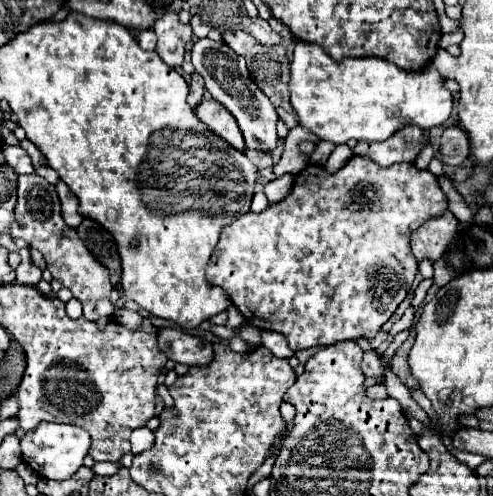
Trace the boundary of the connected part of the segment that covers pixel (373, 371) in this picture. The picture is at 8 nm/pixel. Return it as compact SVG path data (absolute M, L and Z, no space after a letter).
M364 352L364 358L362 358L362 372L364 372L366 378L378 378L378 380L384 378L384 376L382 376L384 368L382 368L380 360L378 360L372 352Z

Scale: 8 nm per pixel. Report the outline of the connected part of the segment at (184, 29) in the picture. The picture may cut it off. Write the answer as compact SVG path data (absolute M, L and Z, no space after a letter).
M166 12L156 20L152 30L158 36L156 52L172 68L178 68L184 62L186 44L192 40L190 24L180 24L176 12Z

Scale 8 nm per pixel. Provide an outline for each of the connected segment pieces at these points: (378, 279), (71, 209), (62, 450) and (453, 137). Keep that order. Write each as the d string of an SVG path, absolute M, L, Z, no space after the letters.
M352 156L350 162L340 168L338 172L328 172L324 166L320 164L308 164L308 168L304 168L296 180L294 186L290 190L290 194L286 198L282 198L280 202L270 204L264 212L254 214L254 212L246 212L240 218L236 218L232 224L228 224L222 234L220 234L220 242L212 252L212 258L208 262L206 268L206 278L210 284L216 284L220 288L226 290L226 294L230 296L230 300L236 304L236 308L244 314L246 322L260 328L260 330L272 330L282 334L288 340L288 346L298 352L304 348L312 348L312 346L330 346L336 344L340 340L352 340L352 338L374 338L376 332L382 328L384 322L388 322L394 314L394 310L398 308L398 304L408 296L412 282L418 273L418 261L411 251L410 234L420 228L426 220L438 218L442 216L442 212L448 210L448 200L444 196L444 192L440 190L438 178L430 172L430 170L418 170L414 164L392 164L390 168L380 168L376 164L372 164L366 158L360 156Z
M62 180L56 184L56 192L58 192L60 202L62 202L62 218L64 218L64 222L70 228L76 228L82 222L82 216L78 212L78 198L70 192L68 184L62 182Z
M42 422L38 428L22 436L22 460L38 474L50 480L66 480L80 466L90 448L90 434L74 424L54 424Z
M448 126L440 140L440 154L444 164L462 164L468 158L468 138L464 130L460 130L458 126Z

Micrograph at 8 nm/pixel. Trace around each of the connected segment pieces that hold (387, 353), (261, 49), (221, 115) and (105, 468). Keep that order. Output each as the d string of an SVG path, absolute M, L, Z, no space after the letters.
M410 329L403 330L402 332L398 333L389 347L383 352L383 359L385 363L390 366L390 362L392 356L395 354L396 350L401 346L401 344L406 340L409 335Z
M224 32L222 40L236 52L242 54L248 62L248 70L252 80L258 84L258 88L270 98L270 102L274 104L278 116L284 120L284 124L288 128L294 128L298 124L296 114L290 106L290 92L288 92L288 80L290 80L290 66L288 66L288 58L286 58L286 48L280 46L262 46L252 34L248 32Z
M202 100L200 106L196 108L196 116L222 140L226 140L232 148L236 150L244 150L244 140L242 140L242 132L238 132L238 124L234 120L234 116L230 116L230 112L226 112L226 108L222 108L222 104L218 104L216 100Z
M96 462L96 464L92 466L92 470L94 470L96 474L100 474L100 476L110 476L110 474L114 474L118 468L120 468L118 462Z

